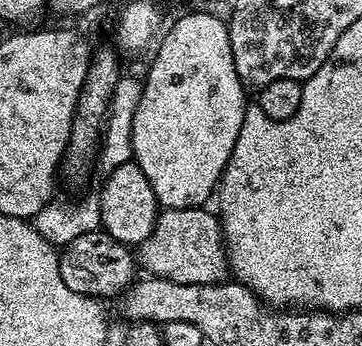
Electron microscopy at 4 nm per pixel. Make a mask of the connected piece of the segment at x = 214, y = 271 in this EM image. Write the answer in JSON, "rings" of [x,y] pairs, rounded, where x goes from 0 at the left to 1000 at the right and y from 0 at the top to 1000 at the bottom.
{"rings":[[[508,601],[506,607],[450,604],[436,621],[431,647],[409,682],[376,714],[376,757],[384,772],[403,777],[406,795],[475,809],[486,821],[602,821],[627,801],[630,749],[624,705],[613,685],[613,645],[599,616],[569,601]]]}

